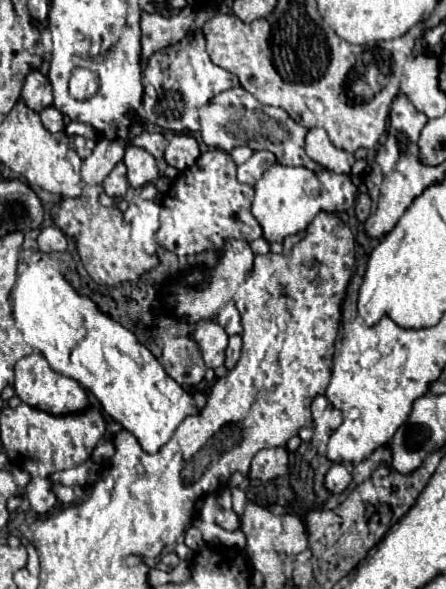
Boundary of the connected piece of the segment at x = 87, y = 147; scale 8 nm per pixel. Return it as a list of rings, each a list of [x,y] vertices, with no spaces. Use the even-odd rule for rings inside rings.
[[[73,137],[73,147],[75,147],[75,151],[79,153],[79,157],[85,159],[85,157],[89,157],[89,155],[93,153],[93,149],[95,149],[95,141],[91,141],[91,139],[83,139],[83,137]]]

